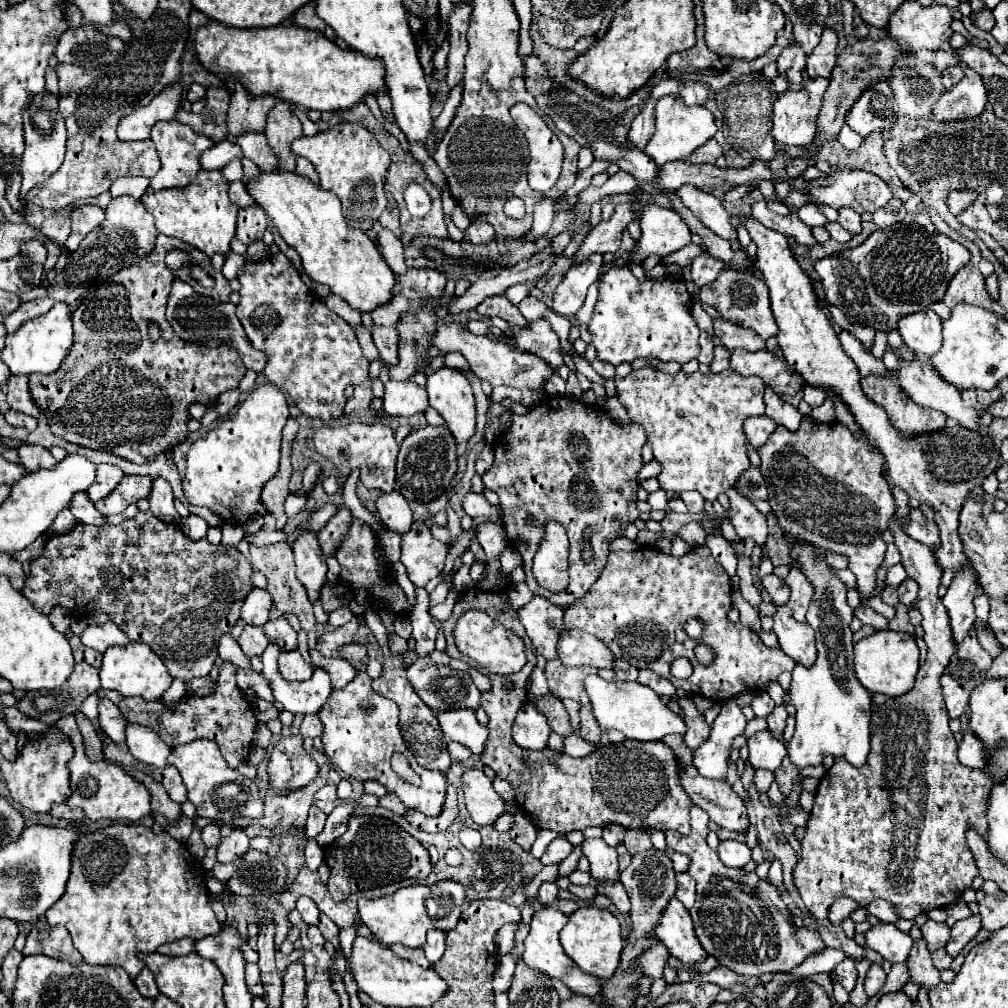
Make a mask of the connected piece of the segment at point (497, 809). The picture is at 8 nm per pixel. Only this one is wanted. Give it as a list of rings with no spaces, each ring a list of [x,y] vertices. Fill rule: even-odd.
[[[467,768],[463,778],[465,806],[471,814],[471,820],[477,826],[491,826],[501,814],[517,814],[517,802],[505,802],[491,786],[491,780],[479,768]]]

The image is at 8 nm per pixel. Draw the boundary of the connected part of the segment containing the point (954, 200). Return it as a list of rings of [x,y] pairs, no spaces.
[[[973,190],[953,192],[953,194],[949,194],[949,198],[947,198],[947,206],[949,206],[949,210],[951,210],[955,216],[959,216],[959,214],[961,214],[965,208],[969,208],[975,200],[977,200],[977,192],[973,192]]]

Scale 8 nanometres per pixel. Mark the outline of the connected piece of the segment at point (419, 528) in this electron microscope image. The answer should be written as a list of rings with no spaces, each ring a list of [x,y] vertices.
[[[413,522],[411,530],[401,536],[401,562],[415,588],[425,588],[429,580],[441,574],[447,546],[433,538],[425,522]]]

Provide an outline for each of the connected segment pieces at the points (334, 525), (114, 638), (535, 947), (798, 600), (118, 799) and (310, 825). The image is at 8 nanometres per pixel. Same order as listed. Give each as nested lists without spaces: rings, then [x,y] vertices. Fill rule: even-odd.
[[[341,506],[339,512],[325,524],[325,528],[317,534],[319,538],[319,546],[321,546],[321,552],[325,556],[333,556],[339,548],[339,544],[343,544],[343,536],[347,534],[347,528],[351,526],[351,512],[349,508]]]
[[[105,622],[101,626],[89,626],[83,632],[81,642],[97,652],[105,652],[109,646],[127,646],[131,640],[113,622]]]
[[[545,906],[541,912],[537,912],[531,920],[531,932],[525,938],[525,952],[523,952],[523,962],[535,970],[541,970],[543,974],[551,976],[551,978],[559,978],[565,982],[565,986],[579,996],[587,996],[587,998],[595,998],[601,992],[601,978],[591,976],[587,972],[583,972],[581,968],[577,968],[577,964],[573,964],[569,960],[569,956],[563,952],[563,946],[559,944],[559,932],[563,930],[563,926],[567,924],[567,916],[561,910],[555,910],[553,906]]]
[[[791,568],[785,582],[791,588],[791,598],[789,598],[787,606],[793,610],[793,618],[797,622],[805,622],[805,614],[811,604],[811,592],[815,588],[811,588],[811,580],[807,580],[807,576],[803,576],[803,572],[799,572],[799,568]]]
[[[74,714],[67,715],[55,723],[55,726],[61,729],[65,735],[69,735],[75,748],[73,760],[67,762],[69,766],[69,780],[71,780],[71,798],[67,804],[71,808],[81,808],[85,816],[93,822],[97,820],[123,820],[123,822],[137,822],[143,816],[151,814],[149,808],[149,792],[147,788],[131,778],[127,772],[123,772],[119,766],[109,764],[109,762],[91,762],[85,754],[83,746],[83,737],[76,724]]]
[[[311,806],[309,818],[307,818],[307,824],[305,824],[305,830],[307,830],[307,838],[309,840],[315,840],[321,834],[321,830],[325,826],[325,818],[327,818],[325,812],[321,812],[317,806]]]

